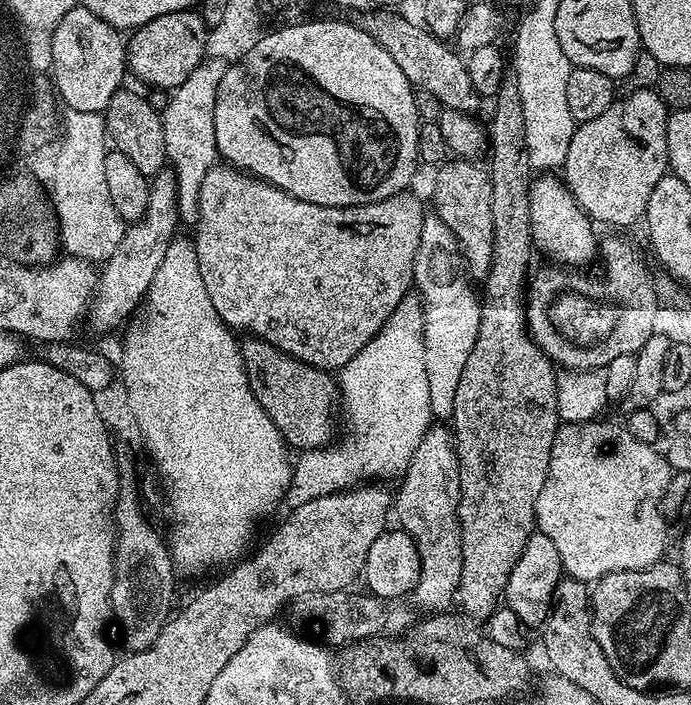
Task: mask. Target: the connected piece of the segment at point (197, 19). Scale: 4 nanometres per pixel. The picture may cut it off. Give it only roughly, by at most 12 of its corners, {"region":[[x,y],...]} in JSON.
{"region":[[187,8],[126,40],[126,68],[173,90],[206,59],[209,25]]}

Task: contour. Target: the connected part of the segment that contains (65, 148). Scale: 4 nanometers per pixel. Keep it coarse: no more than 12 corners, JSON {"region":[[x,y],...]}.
{"region":[[67,107],[50,204],[67,255],[113,256],[127,228],[107,187],[107,119]]}

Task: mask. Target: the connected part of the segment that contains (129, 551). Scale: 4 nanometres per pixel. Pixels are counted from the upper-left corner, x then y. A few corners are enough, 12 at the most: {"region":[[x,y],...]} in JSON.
{"region":[[116,461],[112,615],[125,649],[172,619],[176,568]]}

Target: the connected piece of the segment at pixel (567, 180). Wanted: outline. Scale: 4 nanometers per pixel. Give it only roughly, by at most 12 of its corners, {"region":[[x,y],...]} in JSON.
{"region":[[647,88],[577,123],[562,179],[597,225],[644,220],[670,168]]}

